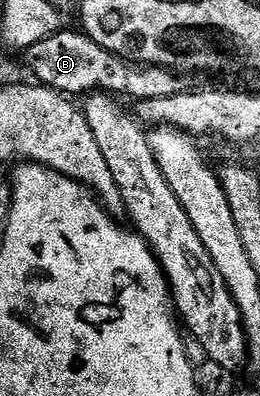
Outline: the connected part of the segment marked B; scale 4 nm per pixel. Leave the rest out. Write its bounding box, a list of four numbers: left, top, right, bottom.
[22,27,186,103]

